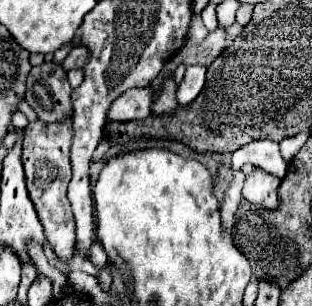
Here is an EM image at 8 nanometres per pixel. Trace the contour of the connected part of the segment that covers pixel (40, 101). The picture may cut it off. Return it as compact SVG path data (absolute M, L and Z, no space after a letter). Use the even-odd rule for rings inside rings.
M44 62L40 66L34 66L28 74L26 102L44 124L64 122L66 118L72 118L74 110L70 92L72 88L60 64Z

